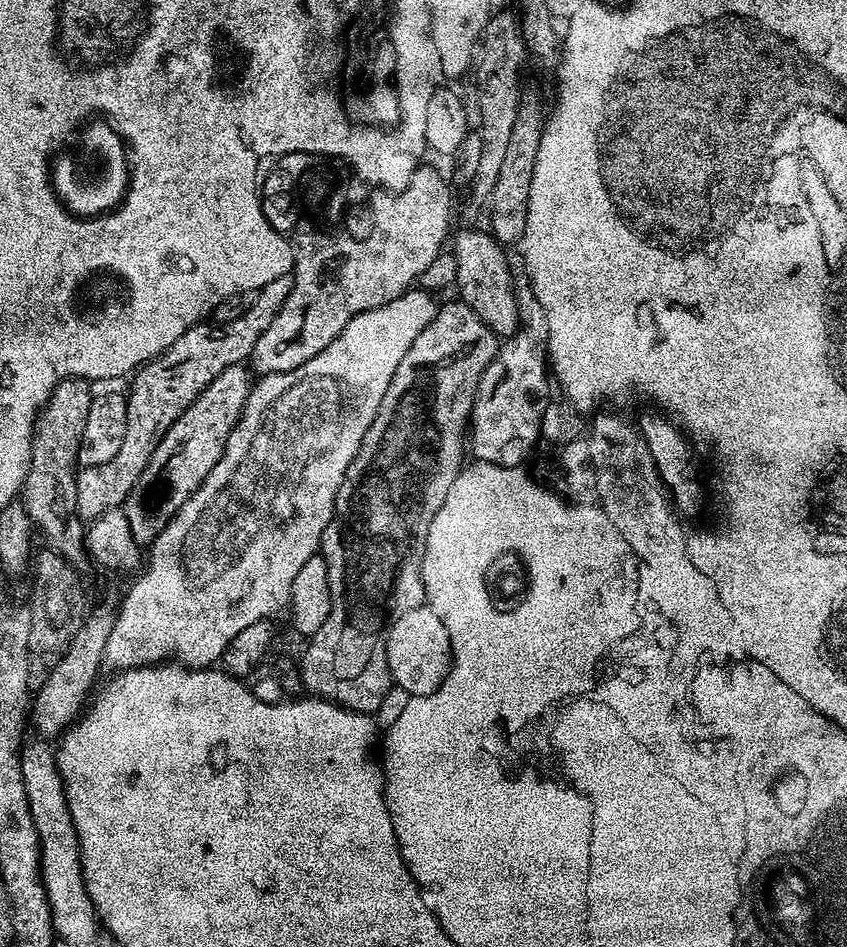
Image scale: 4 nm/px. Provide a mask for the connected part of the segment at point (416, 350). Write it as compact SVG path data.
M459 298L453 300L453 304L441 303L437 307L436 316L430 322L430 326L426 326L426 330L422 330L422 334L418 334L418 338L414 338L414 346L410 346L410 350L406 350L402 362L398 362L398 370L394 370L394 378L382 398L382 406L378 406L378 414L370 426L370 430L366 430L366 438L362 438L362 446L354 458L354 462L348 467L346 478L338 490L336 509L320 539L318 552L326 562L326 572L330 582L330 615L326 617L326 622L322 622L320 629L307 641L308 649L305 650L304 657L299 657L298 660L299 672L305 693L322 700L329 700L332 704L339 704L341 708L348 708L352 712L376 714L388 696L388 687L390 689L393 687L391 672L387 666L385 633L394 622L397 622L398 618L401 618L402 614L425 603L420 563L426 550L430 522L436 511L442 506L442 502L446 502L446 494L451 490L452 483L462 471L462 465L465 463L464 452L466 456L466 425L472 419L476 391L486 366L490 366L490 362L498 351L498 337L490 330L490 326L486 326L486 322L482 322L482 318L478 318L478 314L469 304Z

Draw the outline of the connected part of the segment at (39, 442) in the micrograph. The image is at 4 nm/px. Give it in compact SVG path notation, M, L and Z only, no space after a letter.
M61 380L40 409L32 430L32 463L18 493L19 503L47 542L73 566L86 557L86 528L76 515L76 474L79 443L94 397L93 385L86 380Z

